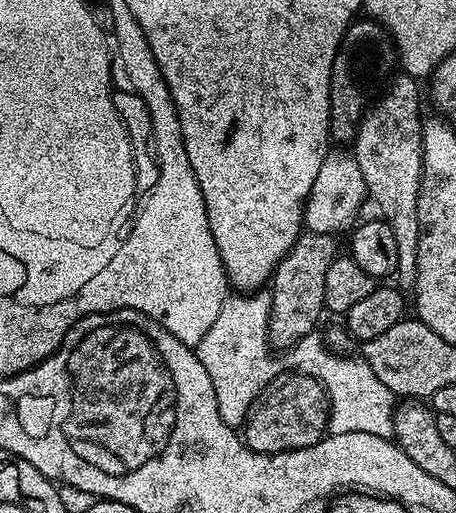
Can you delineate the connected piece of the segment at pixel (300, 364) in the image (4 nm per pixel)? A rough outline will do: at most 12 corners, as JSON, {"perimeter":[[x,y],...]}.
{"perimeter":[[316,331],[283,357],[328,395],[327,432],[391,438],[397,398]]}

